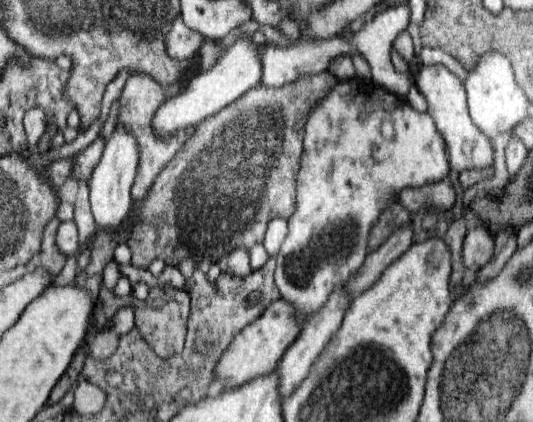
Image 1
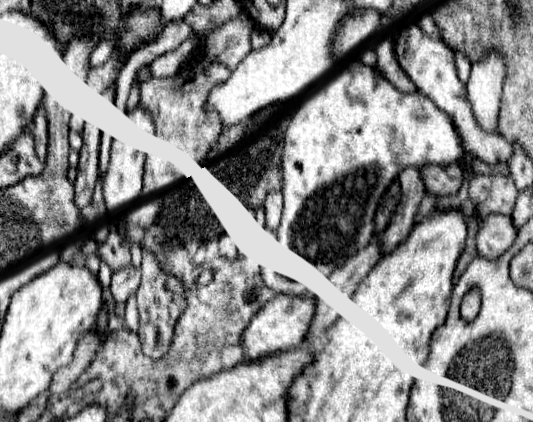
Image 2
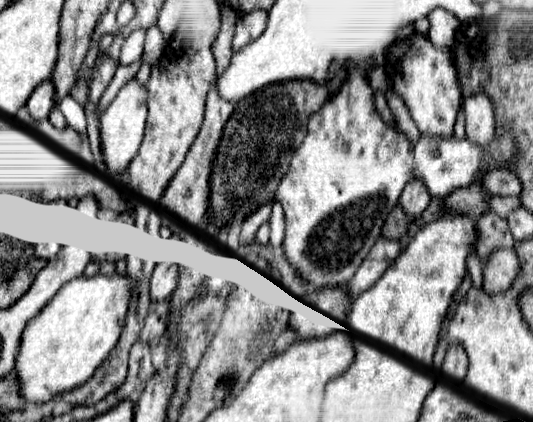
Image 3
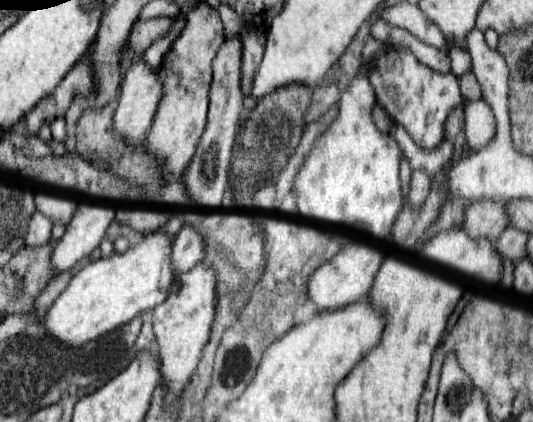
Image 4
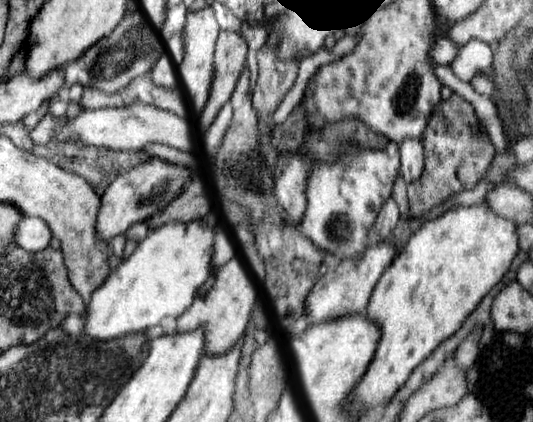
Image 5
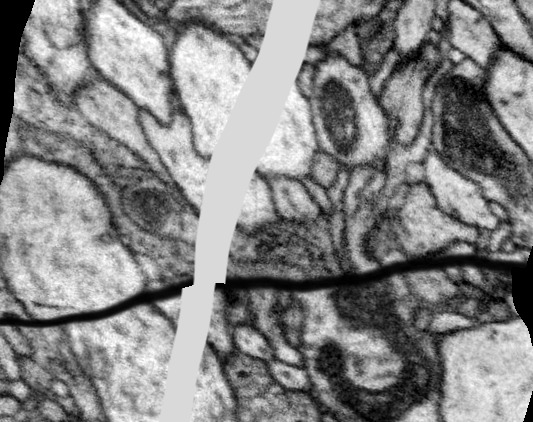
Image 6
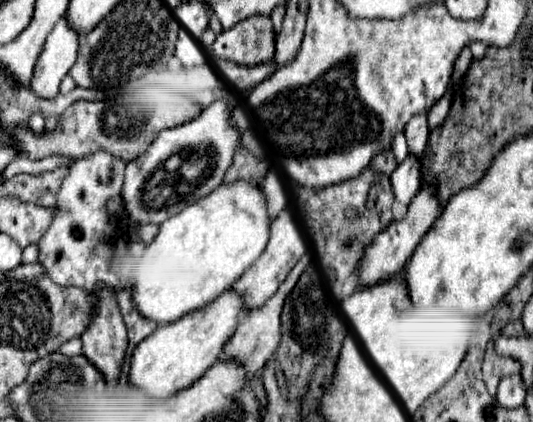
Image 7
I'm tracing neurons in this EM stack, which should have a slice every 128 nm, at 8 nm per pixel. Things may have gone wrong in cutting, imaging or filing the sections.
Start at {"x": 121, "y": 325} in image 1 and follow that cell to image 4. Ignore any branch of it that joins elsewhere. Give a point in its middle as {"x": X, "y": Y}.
{"x": 189, "y": 250}

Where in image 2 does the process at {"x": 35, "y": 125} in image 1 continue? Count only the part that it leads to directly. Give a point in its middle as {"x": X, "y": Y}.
{"x": 40, "y": 129}

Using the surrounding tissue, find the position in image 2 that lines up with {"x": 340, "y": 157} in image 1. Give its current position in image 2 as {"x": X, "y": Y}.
{"x": 332, "y": 128}

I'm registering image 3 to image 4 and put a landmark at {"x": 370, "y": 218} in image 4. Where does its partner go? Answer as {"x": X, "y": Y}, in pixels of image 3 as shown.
{"x": 371, "y": 202}

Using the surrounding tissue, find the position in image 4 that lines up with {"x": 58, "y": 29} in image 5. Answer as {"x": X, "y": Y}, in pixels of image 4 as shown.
{"x": 38, "y": 50}

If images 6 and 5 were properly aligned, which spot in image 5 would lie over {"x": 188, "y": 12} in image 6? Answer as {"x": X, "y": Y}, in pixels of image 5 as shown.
{"x": 111, "y": 324}

